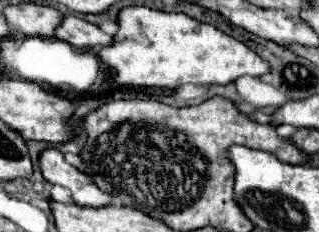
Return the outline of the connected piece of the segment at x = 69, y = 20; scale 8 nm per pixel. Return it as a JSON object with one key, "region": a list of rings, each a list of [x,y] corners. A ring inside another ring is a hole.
{"region":[[[64,16],[62,24],[58,26],[56,38],[72,44],[74,48],[94,48],[94,50],[108,46],[112,42],[112,36],[104,34],[96,24],[90,24],[76,16]]]}

